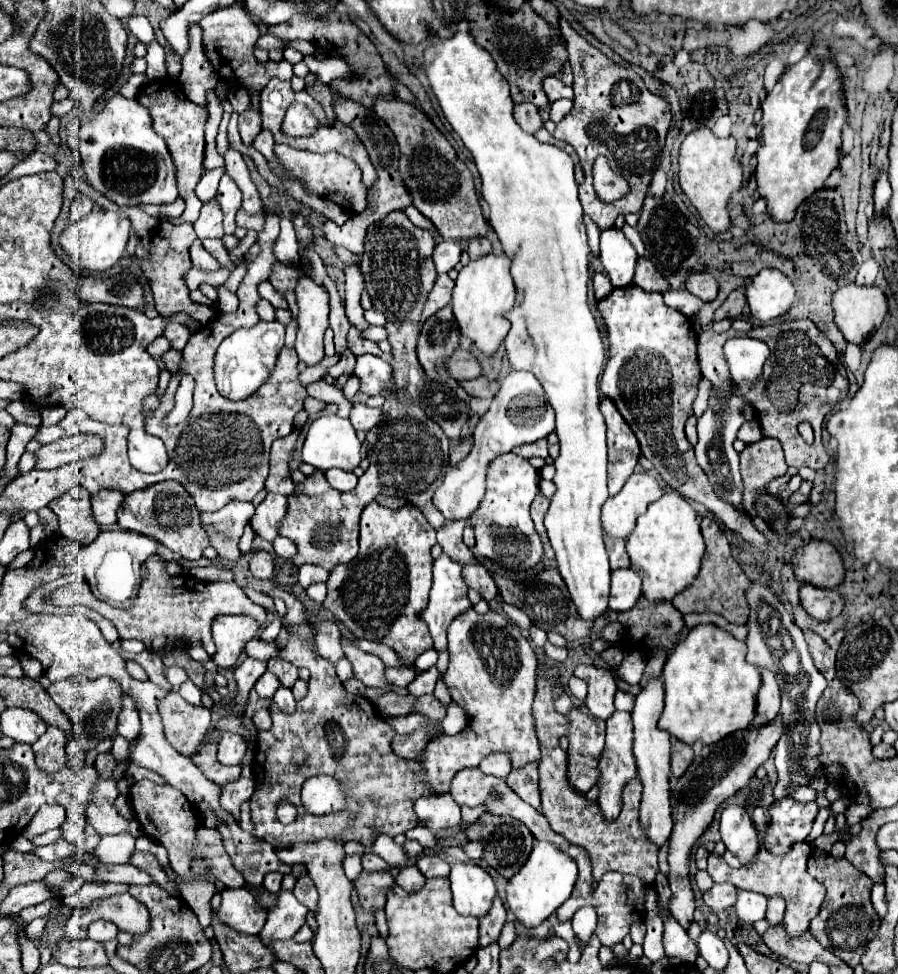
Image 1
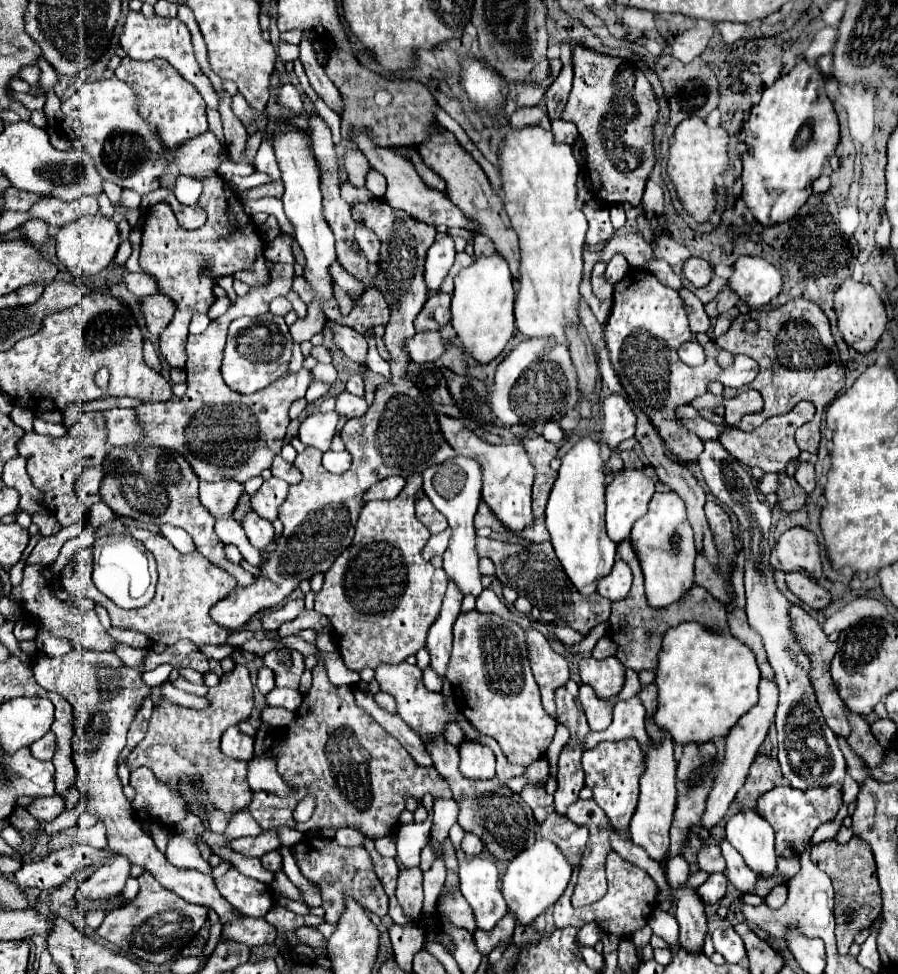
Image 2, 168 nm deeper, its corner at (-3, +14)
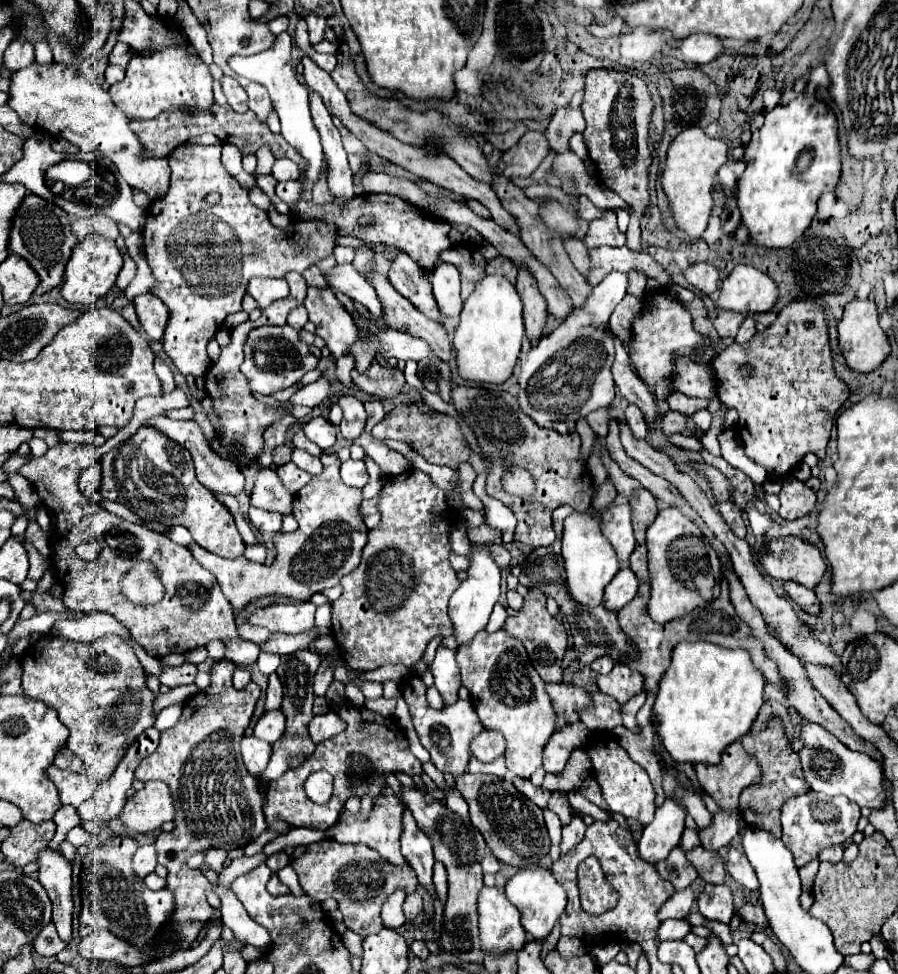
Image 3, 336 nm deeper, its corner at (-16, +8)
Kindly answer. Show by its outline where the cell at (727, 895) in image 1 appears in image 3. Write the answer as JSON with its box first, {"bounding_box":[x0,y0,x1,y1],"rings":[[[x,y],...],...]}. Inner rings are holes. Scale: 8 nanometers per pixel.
{"bounding_box":[698,883,734,923],"rings":[[[706,883],[706,887],[698,895],[698,913],[710,921],[730,923],[730,919],[734,917],[732,891],[726,885]]]}

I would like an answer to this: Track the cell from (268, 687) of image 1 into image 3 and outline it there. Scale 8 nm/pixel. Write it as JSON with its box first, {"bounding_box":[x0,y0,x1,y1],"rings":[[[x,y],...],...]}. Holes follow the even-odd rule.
{"bounding_box":[264,673,282,711],"rings":[[[272,673],[270,683],[268,683],[268,691],[266,691],[264,711],[276,711],[276,709],[280,709],[280,703],[282,703],[282,683],[280,683],[278,675]]]}

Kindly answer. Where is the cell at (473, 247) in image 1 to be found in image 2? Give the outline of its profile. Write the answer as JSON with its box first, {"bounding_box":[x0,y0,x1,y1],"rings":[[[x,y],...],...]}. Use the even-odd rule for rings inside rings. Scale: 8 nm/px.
{"bounding_box":[475,235,495,257],"rings":[[[475,235],[475,255],[481,257],[481,255],[493,255],[493,253],[495,253],[493,241],[485,235]]]}

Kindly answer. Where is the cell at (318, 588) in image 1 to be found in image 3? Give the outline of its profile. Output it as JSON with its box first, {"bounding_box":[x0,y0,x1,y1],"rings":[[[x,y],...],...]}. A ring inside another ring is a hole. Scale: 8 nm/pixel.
{"bounding_box":[314,603,331,640],"rings":[[[329,603],[317,607],[315,614],[315,626],[317,628],[317,636],[314,640],[320,636],[331,634],[331,605]]]}

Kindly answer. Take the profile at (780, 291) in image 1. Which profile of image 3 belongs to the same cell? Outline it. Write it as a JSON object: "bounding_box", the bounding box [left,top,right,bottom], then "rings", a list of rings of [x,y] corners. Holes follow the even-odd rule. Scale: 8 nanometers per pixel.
{"bounding_box":[716,265,778,313],"rings":[[[736,265],[722,281],[716,307],[738,313],[764,313],[774,307],[778,285],[752,265]]]}

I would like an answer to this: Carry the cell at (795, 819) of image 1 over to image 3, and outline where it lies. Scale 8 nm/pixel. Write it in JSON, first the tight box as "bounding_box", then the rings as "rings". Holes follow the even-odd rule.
{"bounding_box":[782,791,860,867],"rings":[[[808,791],[800,797],[792,797],[782,807],[782,843],[792,851],[796,867],[802,867],[818,857],[826,847],[844,843],[856,833],[860,819],[860,807],[844,797],[828,797],[816,791]]]}

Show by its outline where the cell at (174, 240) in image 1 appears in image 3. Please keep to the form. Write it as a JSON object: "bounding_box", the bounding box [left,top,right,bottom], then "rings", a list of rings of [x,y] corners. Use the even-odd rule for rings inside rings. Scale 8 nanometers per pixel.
{"bounding_box":[142,143,336,377],"rings":[[[184,143],[168,157],[170,163],[170,189],[164,197],[154,199],[146,209],[146,223],[142,231],[144,251],[156,285],[152,295],[156,295],[170,311],[168,327],[164,331],[164,353],[172,359],[182,375],[200,377],[210,367],[206,355],[206,345],[214,339],[216,331],[230,313],[242,309],[242,297],[246,293],[248,281],[252,277],[284,277],[288,271],[302,273],[304,269],[316,265],[320,259],[332,255],[336,247],[336,225],[320,223],[316,219],[292,219],[286,227],[274,227],[268,213],[258,209],[248,199],[248,189],[244,189],[222,165],[220,161],[222,145],[192,145]],[[208,193],[220,193],[220,203],[208,205]]]}

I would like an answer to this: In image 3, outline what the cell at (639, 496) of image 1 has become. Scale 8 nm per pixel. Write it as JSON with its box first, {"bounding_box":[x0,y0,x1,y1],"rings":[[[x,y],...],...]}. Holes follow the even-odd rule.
{"bounding_box":[600,505,634,563],"rings":[[[610,505],[602,519],[600,519],[600,529],[604,531],[606,539],[612,543],[620,563],[628,563],[628,557],[634,551],[634,531],[632,531],[632,521],[630,521],[630,505]]]}

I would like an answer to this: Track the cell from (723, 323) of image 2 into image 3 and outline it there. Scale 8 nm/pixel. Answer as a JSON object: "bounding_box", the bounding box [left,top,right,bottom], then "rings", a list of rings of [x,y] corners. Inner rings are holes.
{"bounding_box":[736,317,756,341],"rings":[[[746,317],[740,331],[738,331],[736,341],[750,341],[754,335],[756,335],[756,325],[754,325],[754,321],[750,317]]]}

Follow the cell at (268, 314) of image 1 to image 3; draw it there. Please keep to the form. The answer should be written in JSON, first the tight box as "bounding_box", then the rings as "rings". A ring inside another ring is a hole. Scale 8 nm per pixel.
{"bounding_box":[288,305,308,329],"rings":[[[300,305],[300,307],[296,307],[290,315],[288,315],[288,325],[292,325],[294,329],[302,329],[304,325],[306,325],[306,321],[308,321],[308,315],[306,315],[306,309]]]}

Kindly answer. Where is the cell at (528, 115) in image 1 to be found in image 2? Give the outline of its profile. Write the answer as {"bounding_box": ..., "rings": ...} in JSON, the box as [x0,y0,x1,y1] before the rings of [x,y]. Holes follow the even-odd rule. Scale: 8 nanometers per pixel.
{"bounding_box":[511,107,551,129],"rings":[[[539,107],[517,109],[511,115],[511,125],[515,125],[515,127],[521,127],[521,125],[541,125],[543,129],[551,129],[551,121],[549,121],[547,113],[541,111]]]}

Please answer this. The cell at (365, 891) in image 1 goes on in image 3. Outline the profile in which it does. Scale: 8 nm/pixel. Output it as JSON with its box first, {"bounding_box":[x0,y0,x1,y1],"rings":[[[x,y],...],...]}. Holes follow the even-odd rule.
{"bounding_box":[290,839,418,937],"rings":[[[324,839],[312,845],[302,845],[294,849],[290,865],[298,873],[300,887],[304,889],[304,893],[320,903],[328,897],[336,899],[344,915],[346,927],[358,933],[360,937],[374,935],[376,931],[382,929],[382,919],[380,919],[382,903],[396,889],[404,889],[404,893],[410,895],[418,887],[416,875],[408,867],[408,863],[404,863],[404,867],[396,867],[386,859],[380,859],[380,855],[376,855],[374,849],[360,843],[354,845],[354,843],[338,843]]]}

